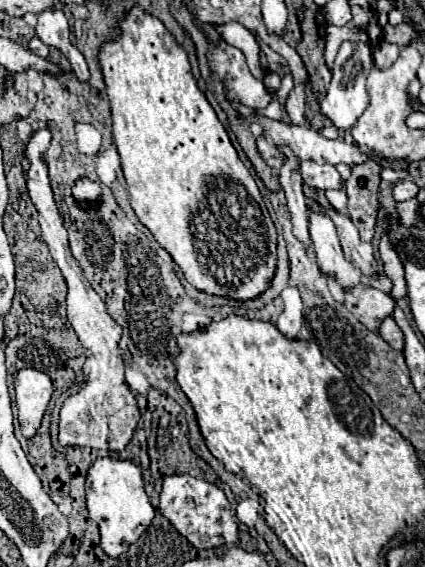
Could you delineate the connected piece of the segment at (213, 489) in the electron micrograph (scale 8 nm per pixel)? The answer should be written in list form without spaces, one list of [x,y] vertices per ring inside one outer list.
[[[190,474],[168,476],[160,494],[160,512],[196,550],[208,550],[212,546],[238,542],[238,524],[232,516],[226,494],[216,484],[210,484],[206,480],[194,478]]]

